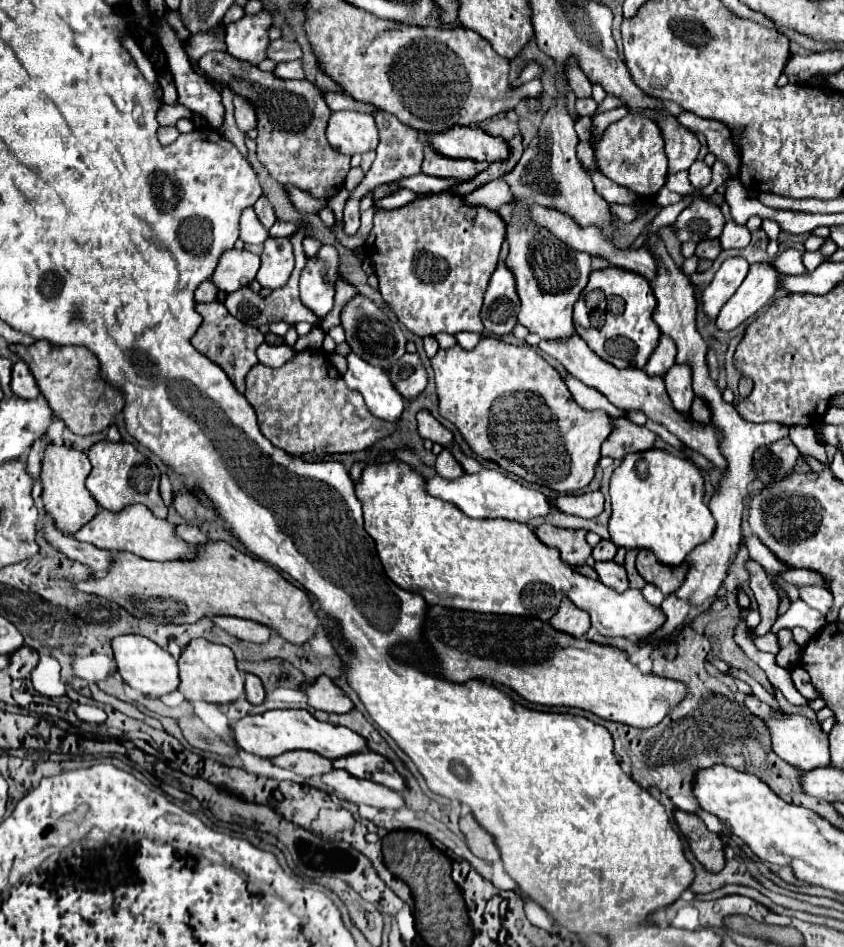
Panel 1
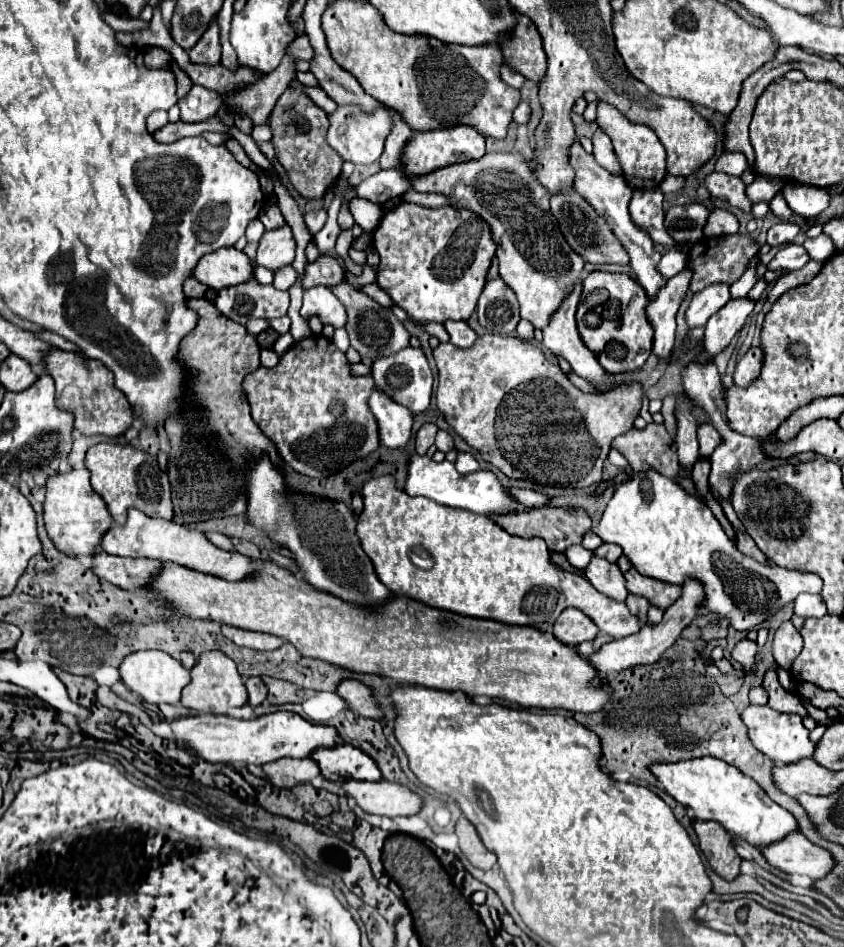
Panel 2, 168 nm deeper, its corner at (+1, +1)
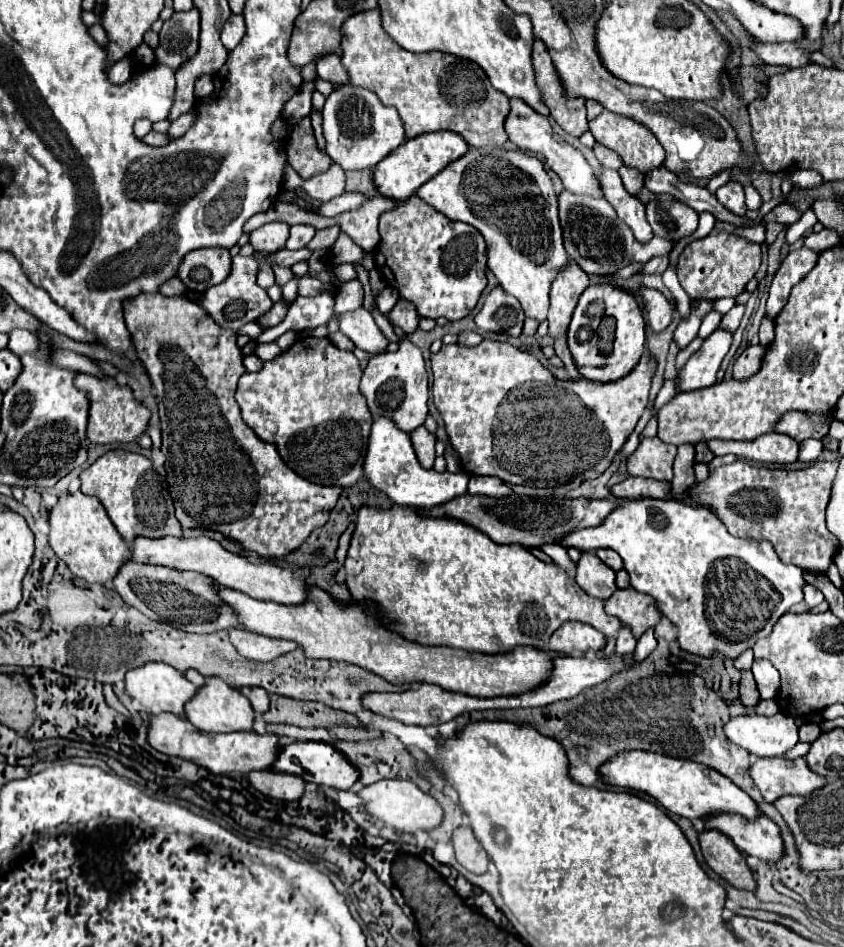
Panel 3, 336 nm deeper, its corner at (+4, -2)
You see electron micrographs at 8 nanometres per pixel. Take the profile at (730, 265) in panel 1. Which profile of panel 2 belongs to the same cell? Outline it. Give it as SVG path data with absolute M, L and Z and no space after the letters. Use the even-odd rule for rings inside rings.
M711 285L699 293L693 295L687 311L685 321L689 327L701 327L707 323L711 315L715 315L721 307L729 301L729 285Z

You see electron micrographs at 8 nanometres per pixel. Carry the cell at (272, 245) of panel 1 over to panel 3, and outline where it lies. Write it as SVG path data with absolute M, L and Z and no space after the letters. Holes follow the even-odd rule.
M268 222L268 224L260 226L258 230L250 232L250 244L252 244L254 252L274 254L274 252L286 248L288 230L290 230L290 226L286 222Z

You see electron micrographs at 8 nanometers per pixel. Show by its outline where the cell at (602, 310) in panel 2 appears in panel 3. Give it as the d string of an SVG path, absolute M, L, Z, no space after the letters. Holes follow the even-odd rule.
M612 284L588 286L572 314L568 328L568 348L580 376L596 382L614 382L626 376L644 354L644 318L632 292Z

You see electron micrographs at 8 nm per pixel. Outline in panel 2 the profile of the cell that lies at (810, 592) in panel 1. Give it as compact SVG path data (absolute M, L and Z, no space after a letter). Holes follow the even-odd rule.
M635 473L631 481L619 483L601 521L591 531L603 543L619 545L643 577L671 585L683 585L685 579L699 581L705 593L701 609L717 623L727 619L735 631L759 629L775 615L775 609L783 609L799 593L821 593L815 573L759 563L743 555L703 501L657 473Z

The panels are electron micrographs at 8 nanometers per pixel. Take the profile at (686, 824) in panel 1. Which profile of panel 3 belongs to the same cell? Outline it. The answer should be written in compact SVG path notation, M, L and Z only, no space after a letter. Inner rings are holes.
M704 830L700 832L700 848L706 864L734 888L756 888L752 870L748 868L744 854L732 844L732 840L728 840L728 836L716 830Z

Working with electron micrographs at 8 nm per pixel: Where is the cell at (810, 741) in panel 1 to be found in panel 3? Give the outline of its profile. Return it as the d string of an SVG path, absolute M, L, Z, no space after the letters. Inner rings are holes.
M784 712L774 716L736 716L724 726L724 732L732 738L730 742L762 758L784 756L784 752L798 744L796 718L784 716Z

